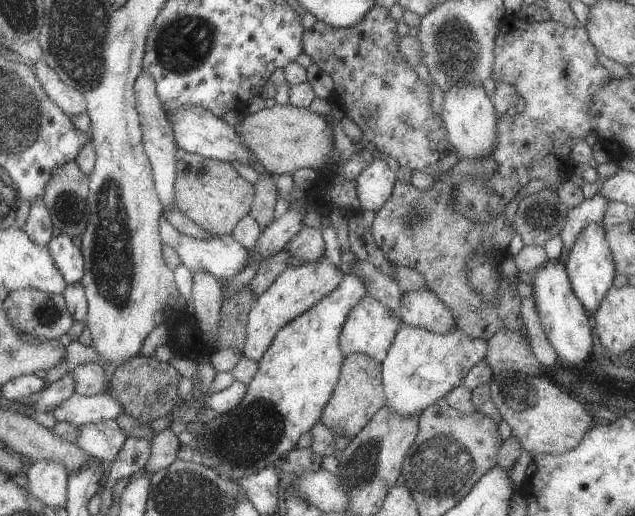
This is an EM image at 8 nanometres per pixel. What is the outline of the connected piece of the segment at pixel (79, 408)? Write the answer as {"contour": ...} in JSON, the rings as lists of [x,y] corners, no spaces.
{"contour":[[[74,392],[69,398],[54,406],[50,412],[56,422],[65,421],[76,427],[115,419],[118,414],[123,413],[120,404],[104,392],[88,397]]]}

